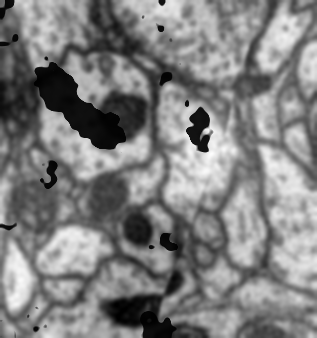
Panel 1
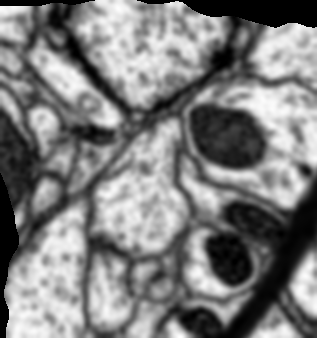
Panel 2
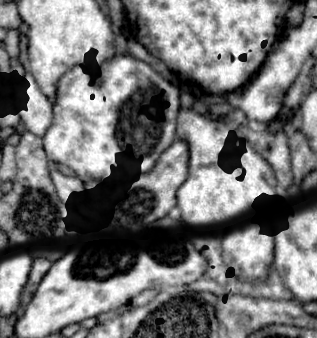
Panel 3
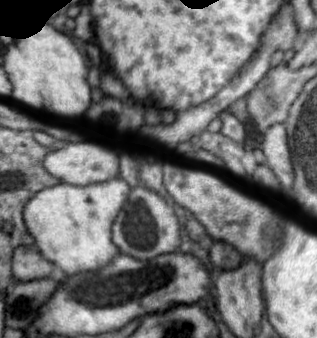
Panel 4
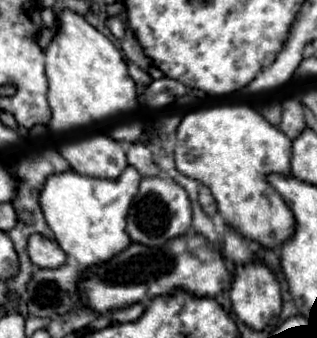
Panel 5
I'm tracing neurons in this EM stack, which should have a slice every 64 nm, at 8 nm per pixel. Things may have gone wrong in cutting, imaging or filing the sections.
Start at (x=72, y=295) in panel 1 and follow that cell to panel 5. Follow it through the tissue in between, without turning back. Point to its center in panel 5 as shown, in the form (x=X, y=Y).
(x=44, y=253)

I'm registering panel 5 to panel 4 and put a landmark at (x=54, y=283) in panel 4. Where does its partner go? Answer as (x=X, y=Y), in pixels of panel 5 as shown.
(x=71, y=271)

